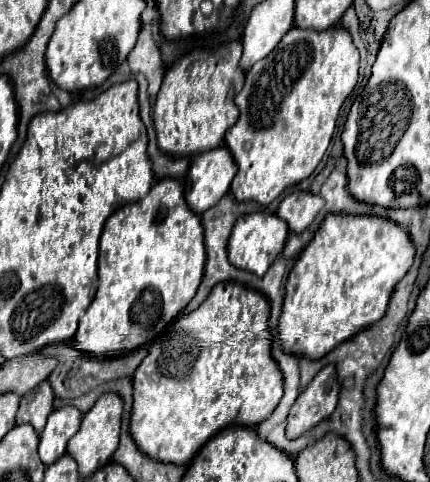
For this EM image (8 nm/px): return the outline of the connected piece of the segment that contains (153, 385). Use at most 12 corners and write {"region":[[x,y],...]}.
{"region":[[219,282],[133,374],[129,430],[185,466],[283,396],[269,302]]}

